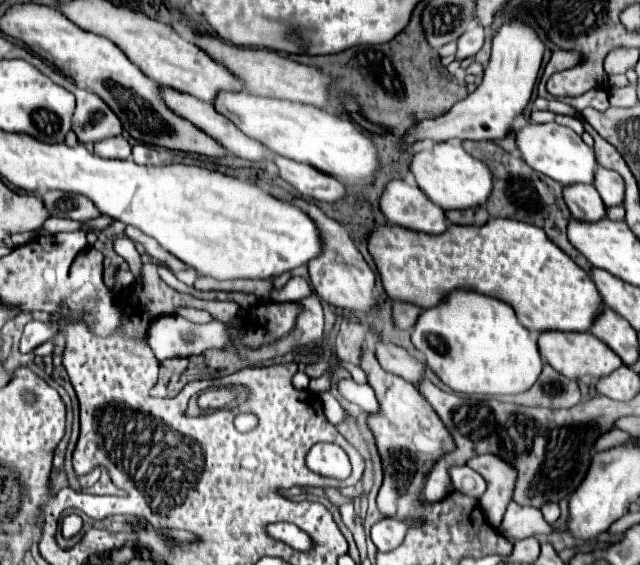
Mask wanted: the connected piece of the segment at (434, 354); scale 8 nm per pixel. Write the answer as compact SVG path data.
M455 290L445 304L425 310L413 326L411 342L443 384L461 394L515 396L527 392L543 370L537 340L519 324L513 308L477 292Z

